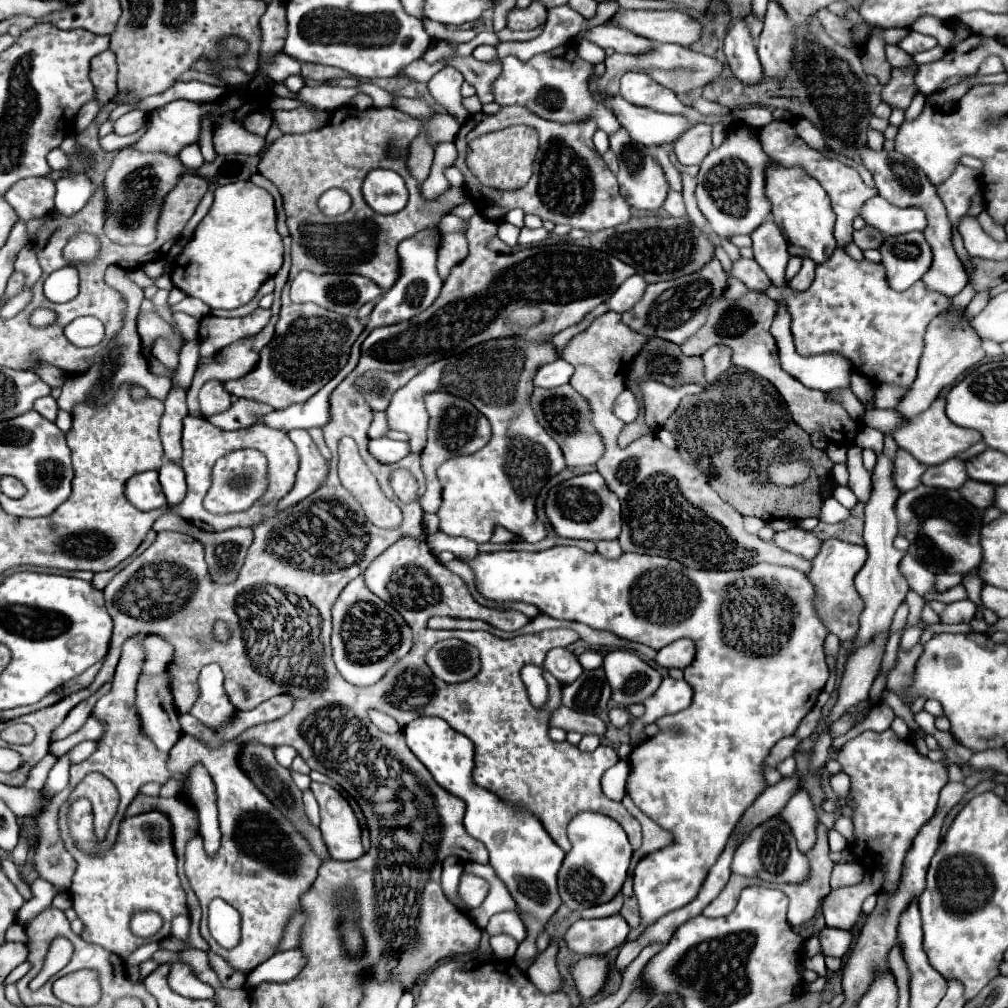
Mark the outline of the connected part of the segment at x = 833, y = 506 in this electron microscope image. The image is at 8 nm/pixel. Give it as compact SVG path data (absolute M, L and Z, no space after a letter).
M838 501L832 503L824 503L820 509L820 521L824 523L838 523L848 515L848 509L842 507Z

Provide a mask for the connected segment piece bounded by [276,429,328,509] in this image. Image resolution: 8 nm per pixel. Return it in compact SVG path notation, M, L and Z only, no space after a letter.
M292 429L288 435L290 435L292 443L298 447L300 469L296 475L294 489L278 503L276 509L286 509L286 507L298 503L300 499L306 499L310 493L314 493L322 485L322 481L326 479L326 473L328 473L328 461L320 455L314 441L310 439L310 435L304 429Z

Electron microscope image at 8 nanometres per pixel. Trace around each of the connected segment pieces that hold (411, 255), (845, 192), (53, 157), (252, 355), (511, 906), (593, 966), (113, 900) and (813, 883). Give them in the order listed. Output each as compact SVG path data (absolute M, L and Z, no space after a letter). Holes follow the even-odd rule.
M426 231L426 233L418 233L414 235L412 239L406 239L400 243L398 247L398 253L400 253L400 277L396 281L396 285L384 293L384 297L376 303L368 323L366 323L366 329L364 333L360 335L360 339L354 343L352 347L352 355L350 355L350 361L348 361L348 367L354 367L358 363L358 353L360 353L360 343L364 341L364 337L376 329L376 327L384 327L384 325L394 325L394 323L400 323L400 321L408 321L412 319L414 315L422 313L424 309L428 309L436 297L440 295L440 289L442 289L442 281L436 273L436 257L438 257L438 235Z
M772 121L770 125L762 127L758 131L758 135L762 137L762 147L768 155L774 157L774 161L782 163L784 167L800 167L804 169L812 179L816 179L824 191L828 193L828 197L832 199L832 209L836 213L836 225L834 225L834 237L838 241L838 249L844 249L848 243L852 243L852 219L858 217L858 211L862 207L862 203L870 197L876 195L876 189L870 189L862 183L860 175L856 169L840 163L840 161L832 161L822 157L816 149L808 147L792 129L790 121Z
M60 149L50 151L48 157L46 157L46 161L48 161L48 165L50 165L52 169L66 169L66 167L68 167L68 157L66 157L66 153L60 151Z
M274 279L274 281L276 281L276 287L274 287L274 303L272 303L272 307L270 307L270 309L272 309L272 317L270 317L268 325L266 325L260 333L256 333L254 337L244 337L244 339L240 339L240 341L236 341L236 343L224 347L216 357L212 357L212 359L200 359L198 369L196 369L196 375L194 375L194 381L192 381L192 387L190 387L190 391L188 391L188 401L192 403L192 405L190 405L192 411L194 411L194 409L200 409L198 391L200 391L200 387L202 387L208 379L218 379L218 381L226 383L226 381L232 381L232 379L238 379L238 377L250 373L250 369L258 363L258 353L260 353L260 349L262 349L266 343L270 343L270 339L274 337L274 323L276 323L278 311L280 311L280 291L282 291L282 287L284 287L284 283L286 283L286 279Z
M467 862L466 865L464 865L464 869L466 869L466 871L474 871L476 875L480 875L480 877L482 877L484 881L488 881L488 885L490 885L490 891L488 891L484 903L470 913L470 917L474 919L474 923L476 923L480 929L484 929L486 923L488 923L488 919L490 919L494 913L498 913L498 911L518 911L516 901L512 899L512 895L508 893L506 885L500 881L500 877L498 877L496 871L492 869L492 865L480 865L480 863L476 862Z
M600 955L582 957L572 967L572 977L582 999L592 999L602 991L608 979L608 959Z
M68 799L60 807L58 825L60 825L64 847L70 851L70 855L78 863L74 881L70 887L70 897L74 903L74 911L78 913L78 919L84 923L84 931L80 937L88 943L96 943L108 951L114 951L122 959L126 959L130 953L134 953L140 945L148 941L152 943L152 941L166 939L170 935L172 917L188 915L186 893L176 875L176 855L170 843L172 827L170 827L168 817L158 811L126 817L120 825L120 833L114 847L102 857L92 857L92 855L80 853L68 835L68 823L62 811L68 811L70 803L72 801ZM136 911L156 911L162 917L164 925L158 931L158 935L150 939L132 935L128 921L132 913Z
M822 823L816 825L816 843L806 853L810 863L814 865L814 875L800 885L772 885L776 889L782 889L786 897L790 899L788 907L788 921L790 925L802 925L810 921L820 905L820 901L830 893L830 875L834 865L844 861L832 861L828 857L828 839L826 839L826 827Z

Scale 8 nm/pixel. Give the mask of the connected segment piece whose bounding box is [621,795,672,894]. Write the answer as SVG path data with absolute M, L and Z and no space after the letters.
M626 795L624 797L624 807L638 819L638 823L642 825L642 833L644 833L644 841L642 841L642 847L638 849L638 853L633 853L630 866L629 866L629 874L628 877L622 887L621 893L624 894L624 891L627 893L629 891L633 891L633 870L636 865L644 857L644 855L648 855L648 853L652 853L652 851L656 851L656 849L660 849L660 847L666 847L666 845L670 845L672 843L672 835L668 833L668 831L664 831L664 829L660 829L654 821L650 821L632 801L630 801L630 797Z

